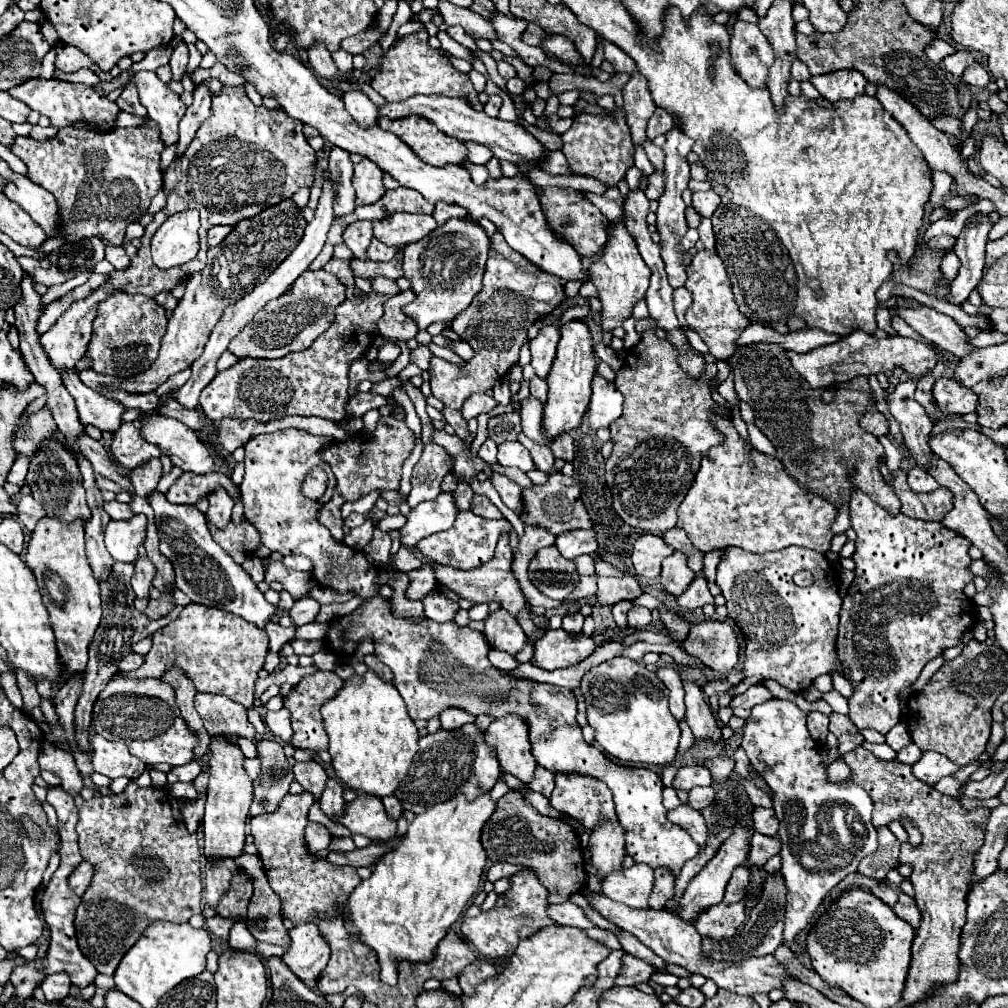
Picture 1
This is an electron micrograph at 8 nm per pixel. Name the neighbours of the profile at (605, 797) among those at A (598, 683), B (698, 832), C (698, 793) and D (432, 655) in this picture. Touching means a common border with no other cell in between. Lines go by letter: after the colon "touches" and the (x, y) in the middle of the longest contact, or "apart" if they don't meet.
A: apart
B: apart
C: apart
D: touches (597, 779)

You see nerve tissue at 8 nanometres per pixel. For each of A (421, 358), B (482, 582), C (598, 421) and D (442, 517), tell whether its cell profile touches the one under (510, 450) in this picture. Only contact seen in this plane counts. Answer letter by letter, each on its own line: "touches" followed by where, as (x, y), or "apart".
A: apart
B: apart
C: apart
D: apart

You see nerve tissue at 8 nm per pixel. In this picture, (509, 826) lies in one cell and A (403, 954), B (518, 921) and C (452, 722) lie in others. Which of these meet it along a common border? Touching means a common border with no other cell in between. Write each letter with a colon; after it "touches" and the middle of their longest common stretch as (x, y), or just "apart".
A: touches (480, 834)
B: touches (544, 886)
C: apart

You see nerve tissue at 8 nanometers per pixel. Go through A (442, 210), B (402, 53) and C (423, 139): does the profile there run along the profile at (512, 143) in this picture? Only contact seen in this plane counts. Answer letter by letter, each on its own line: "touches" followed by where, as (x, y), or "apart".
A: apart
B: touches (438, 95)
C: touches (427, 119)

